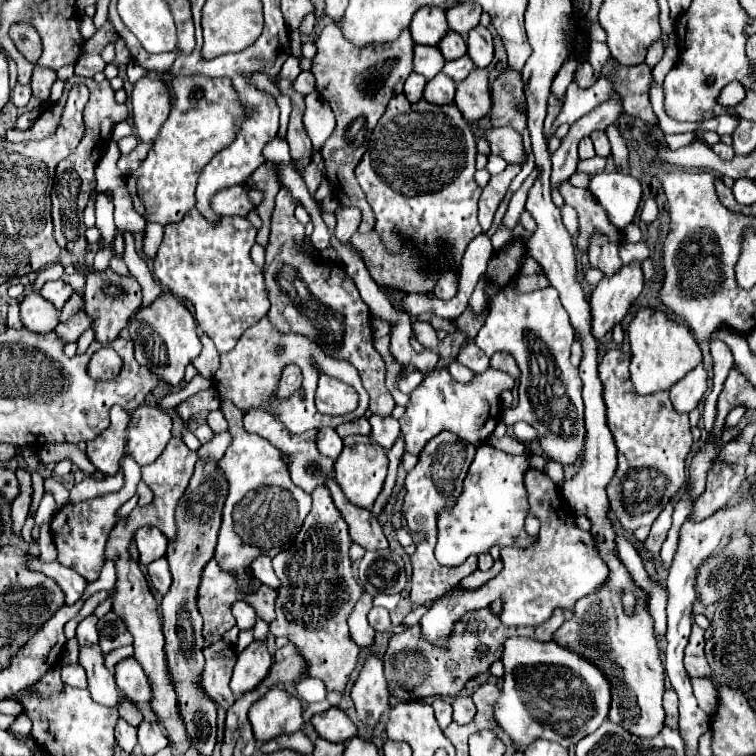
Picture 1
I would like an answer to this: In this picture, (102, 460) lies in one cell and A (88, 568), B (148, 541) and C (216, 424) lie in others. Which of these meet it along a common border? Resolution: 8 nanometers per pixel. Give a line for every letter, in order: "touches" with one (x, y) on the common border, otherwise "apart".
A: touches (122, 460)
B: apart
C: apart

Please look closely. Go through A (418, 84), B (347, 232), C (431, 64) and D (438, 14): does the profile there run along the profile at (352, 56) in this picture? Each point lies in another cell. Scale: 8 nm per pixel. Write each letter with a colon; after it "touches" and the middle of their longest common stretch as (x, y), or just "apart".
A: touches (405, 80)
B: touches (357, 209)
C: touches (413, 57)
D: touches (411, 36)

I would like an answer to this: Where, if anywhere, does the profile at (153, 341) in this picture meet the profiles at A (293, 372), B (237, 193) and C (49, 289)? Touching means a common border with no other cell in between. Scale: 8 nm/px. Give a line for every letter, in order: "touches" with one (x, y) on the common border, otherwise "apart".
A: apart
B: apart
C: apart

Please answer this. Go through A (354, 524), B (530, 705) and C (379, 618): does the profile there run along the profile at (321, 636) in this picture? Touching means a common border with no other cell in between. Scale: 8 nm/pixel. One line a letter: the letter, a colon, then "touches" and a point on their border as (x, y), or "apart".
A: touches (339, 512)
B: apart
C: apart

